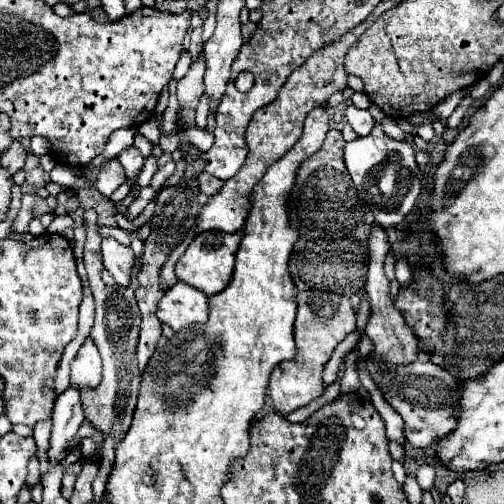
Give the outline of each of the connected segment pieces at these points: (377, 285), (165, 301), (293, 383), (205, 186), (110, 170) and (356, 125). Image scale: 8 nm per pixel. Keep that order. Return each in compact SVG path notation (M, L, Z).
M374 225L372 229L372 235L368 239L368 245L370 245L370 267L368 267L368 275L366 275L366 293L368 293L368 299L370 299L370 305L372 305L372 313L370 313L370 319L368 319L368 325L366 325L366 335L370 337L370 341L374 343L374 349L372 353L376 357L384 357L384 363L392 363L392 365L408 365L412 361L418 359L418 341L414 337L414 333L406 327L406 321L402 319L400 311L394 307L392 303L392 297L390 297L390 289L388 289L388 277L384 275L384 257L390 249L390 243L388 243L388 237L386 233Z
M178 281L158 303L158 319L174 331L192 325L204 325L208 319L208 297L202 291Z
M302 291L298 293L298 315L294 323L294 339L296 339L296 359L282 361L270 377L268 397L274 403L274 409L280 415L288 415L298 407L308 405L324 391L322 371L328 363L332 351L346 339L348 333L356 329L356 313L350 305L350 299L336 293L322 291Z
M200 173L196 177L196 181L198 181L198 187L200 187L200 191L204 195L214 195L214 191L218 191L218 187L222 187L222 181L212 177L212 175L208 175L208 173Z
M110 159L102 165L98 177L96 177L96 183L94 187L102 193L102 195L112 195L122 183L126 181L126 173L120 165L118 159Z
M348 105L348 109L346 109L346 121L352 125L352 129L360 137L368 135L372 131L372 127L374 127L374 119L372 119L370 111L368 109L358 109L356 105Z

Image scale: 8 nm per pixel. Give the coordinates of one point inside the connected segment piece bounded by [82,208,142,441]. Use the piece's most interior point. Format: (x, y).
(115, 330)

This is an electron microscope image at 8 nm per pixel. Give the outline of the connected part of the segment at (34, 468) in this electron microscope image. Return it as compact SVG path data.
M37 456L31 458L28 464L28 475L26 483L32 487L40 481L39 460Z

